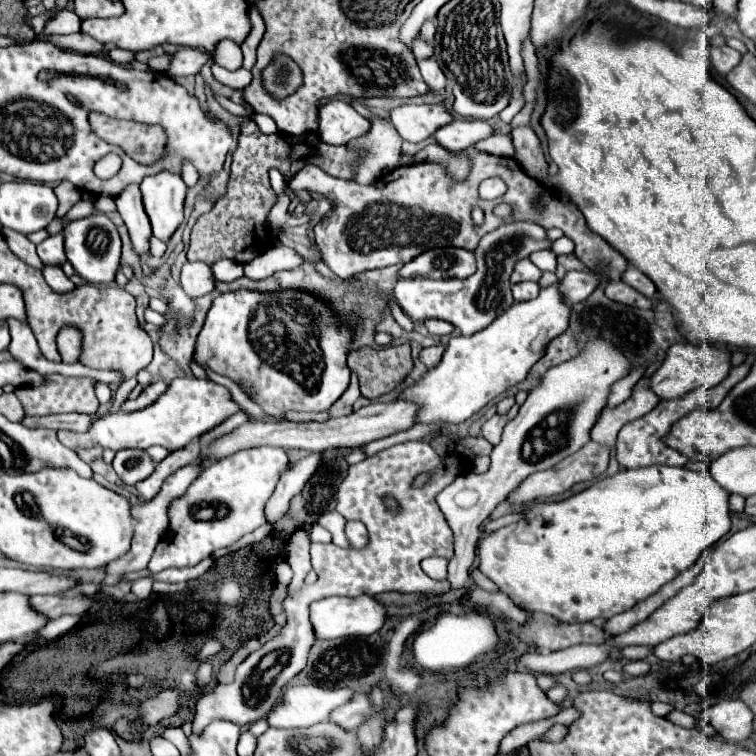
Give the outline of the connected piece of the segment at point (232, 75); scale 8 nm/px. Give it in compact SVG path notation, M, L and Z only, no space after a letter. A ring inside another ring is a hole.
M212 66L212 74L214 74L216 80L220 80L222 84L226 84L230 88L244 90L252 82L252 72L246 70L246 68L238 68L234 72L228 72L222 66Z

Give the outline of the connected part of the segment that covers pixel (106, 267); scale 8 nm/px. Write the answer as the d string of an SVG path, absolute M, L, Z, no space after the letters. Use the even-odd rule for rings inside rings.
M92 214L82 220L70 222L62 230L66 242L66 258L74 266L74 270L90 284L110 284L114 282L114 274L120 268L120 236L114 222L106 214Z

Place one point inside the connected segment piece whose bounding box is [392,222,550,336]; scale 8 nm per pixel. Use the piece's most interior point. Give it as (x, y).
(470, 305)

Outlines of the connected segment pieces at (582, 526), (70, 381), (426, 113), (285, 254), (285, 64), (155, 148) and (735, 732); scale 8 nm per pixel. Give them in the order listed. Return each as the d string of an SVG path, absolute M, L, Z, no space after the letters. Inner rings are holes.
M658 464L618 472L558 502L532 502L520 514L522 520L478 542L478 568L516 606L550 614L568 624L594 618L608 620L634 608L680 572L694 566L700 554L730 530L728 492L712 480L710 472Z
M46 374L40 386L20 386L16 396L26 416L46 416L62 412L94 414L98 408L94 378L66 378L62 374Z
M404 104L390 110L390 120L406 142L422 142L432 136L440 126L452 122L452 114L438 104L414 106Z
M274 240L272 246L264 254L260 254L252 262L244 264L244 274L248 278L260 280L260 278L268 278L268 276L272 276L272 274L276 274L280 270L296 268L302 262L304 262L304 258L298 252L294 252L288 246Z
M277 55L272 66L264 70L264 84L272 92L272 96L278 99L284 99L288 94L292 94L300 86L300 82L300 68L286 55Z
M88 114L92 130L106 142L118 144L140 164L156 164L168 152L168 136L162 126L114 120L106 114Z
M726 698L714 702L706 710L706 720L726 742L742 742L752 732L754 714L738 698Z

